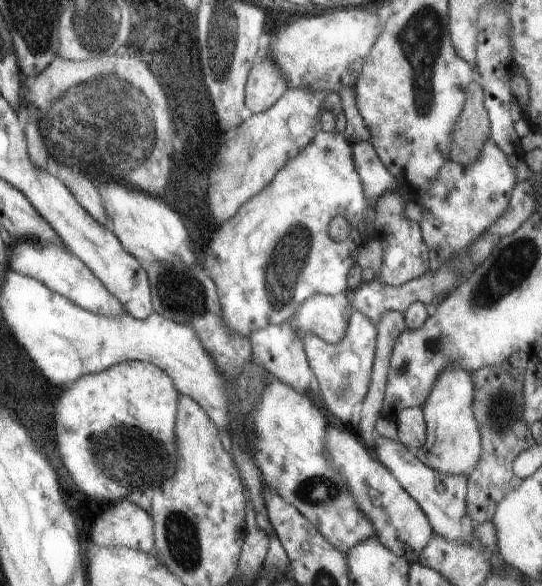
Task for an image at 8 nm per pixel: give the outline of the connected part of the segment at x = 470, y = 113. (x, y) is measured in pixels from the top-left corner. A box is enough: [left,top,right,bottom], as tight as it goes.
[449,81,491,167]

